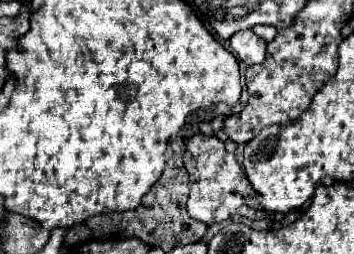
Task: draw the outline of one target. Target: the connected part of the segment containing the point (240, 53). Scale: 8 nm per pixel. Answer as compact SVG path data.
M251 29L237 31L229 39L229 45L231 45L231 51L235 53L235 57L247 65L255 65L265 59L265 41L261 37L257 37Z

